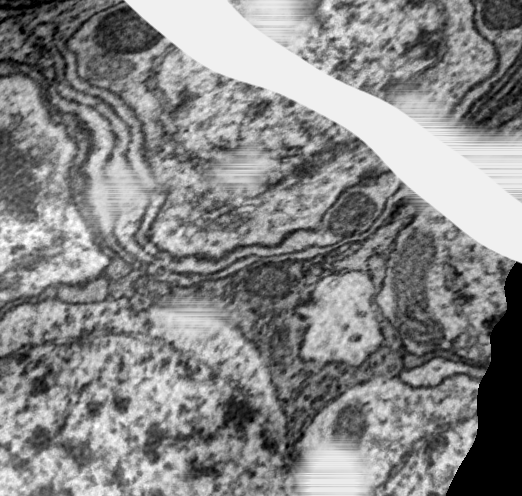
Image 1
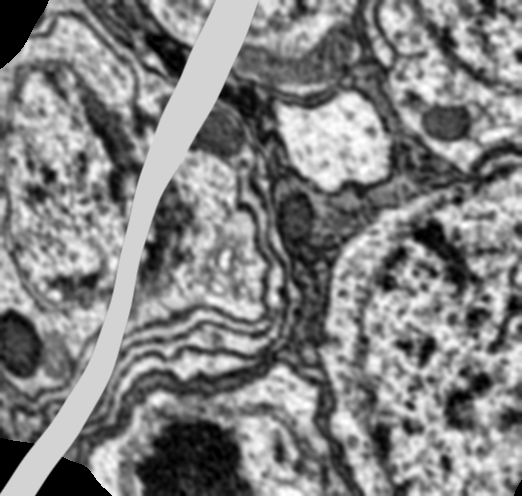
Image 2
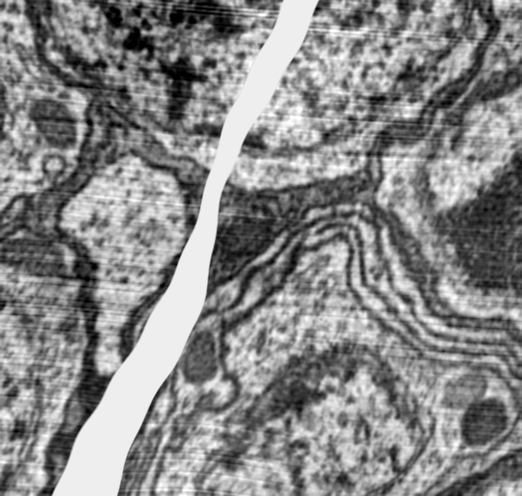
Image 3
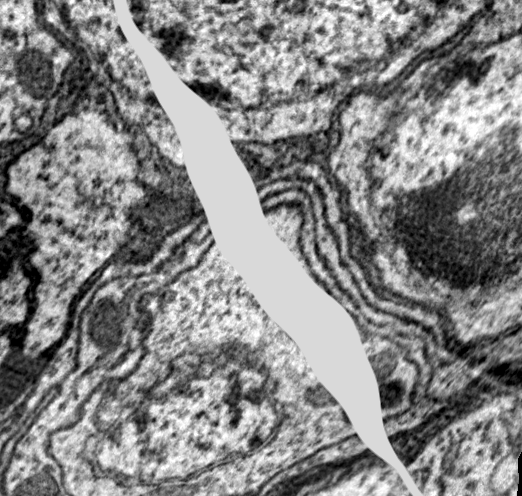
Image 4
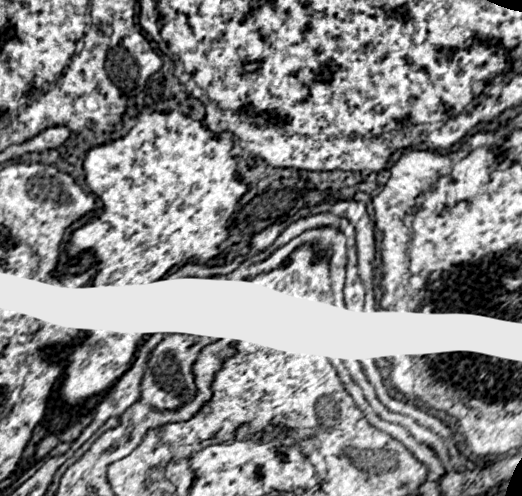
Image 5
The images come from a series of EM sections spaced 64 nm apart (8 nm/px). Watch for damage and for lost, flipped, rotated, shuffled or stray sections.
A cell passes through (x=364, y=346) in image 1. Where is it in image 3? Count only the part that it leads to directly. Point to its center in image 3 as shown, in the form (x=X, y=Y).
(x=138, y=208)

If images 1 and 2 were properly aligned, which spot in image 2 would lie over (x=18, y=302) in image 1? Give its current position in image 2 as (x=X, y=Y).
(x=332, y=457)

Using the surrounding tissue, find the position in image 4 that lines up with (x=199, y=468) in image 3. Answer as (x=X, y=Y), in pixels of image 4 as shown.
(x=82, y=432)

